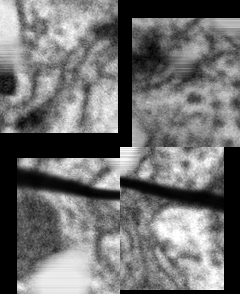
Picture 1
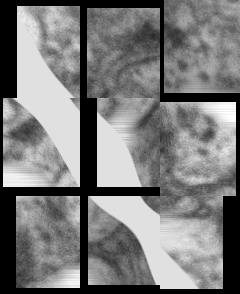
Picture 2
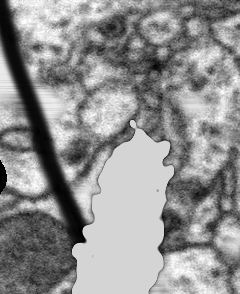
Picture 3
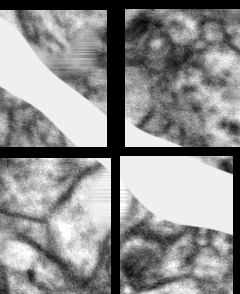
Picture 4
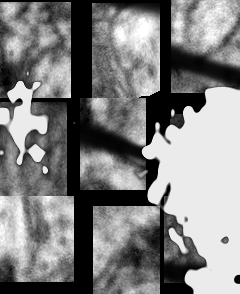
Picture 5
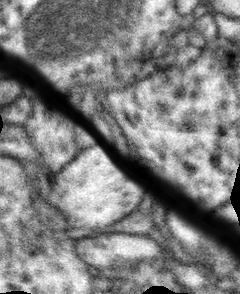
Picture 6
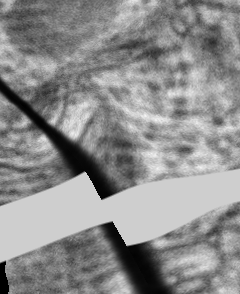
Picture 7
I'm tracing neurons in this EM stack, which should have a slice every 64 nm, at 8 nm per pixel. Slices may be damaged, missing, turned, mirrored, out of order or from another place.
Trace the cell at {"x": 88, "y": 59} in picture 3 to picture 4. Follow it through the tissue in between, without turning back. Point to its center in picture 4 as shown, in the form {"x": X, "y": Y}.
{"x": 224, "y": 95}

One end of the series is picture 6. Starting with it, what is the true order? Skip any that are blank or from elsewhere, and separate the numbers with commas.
6, 7, 2, 1, 5, 4, 3

